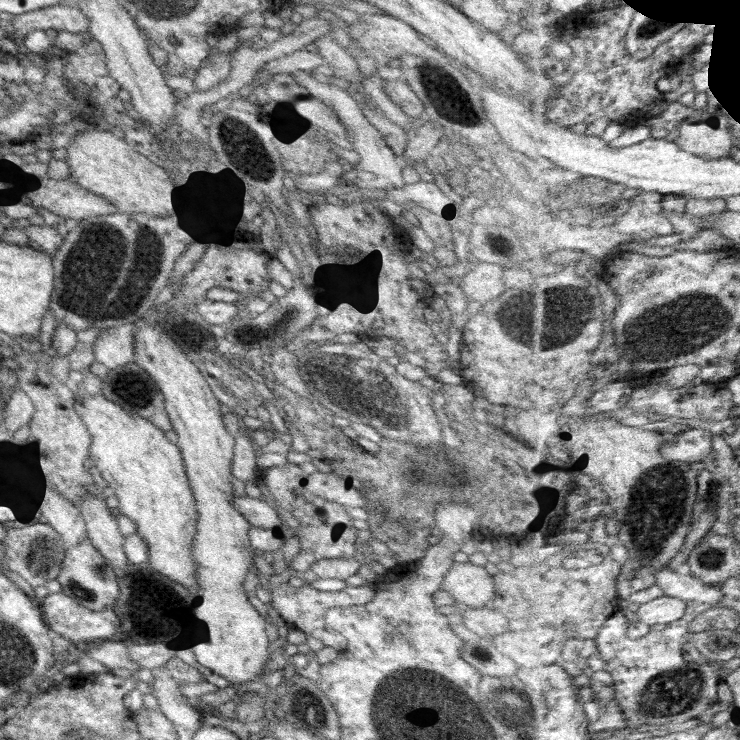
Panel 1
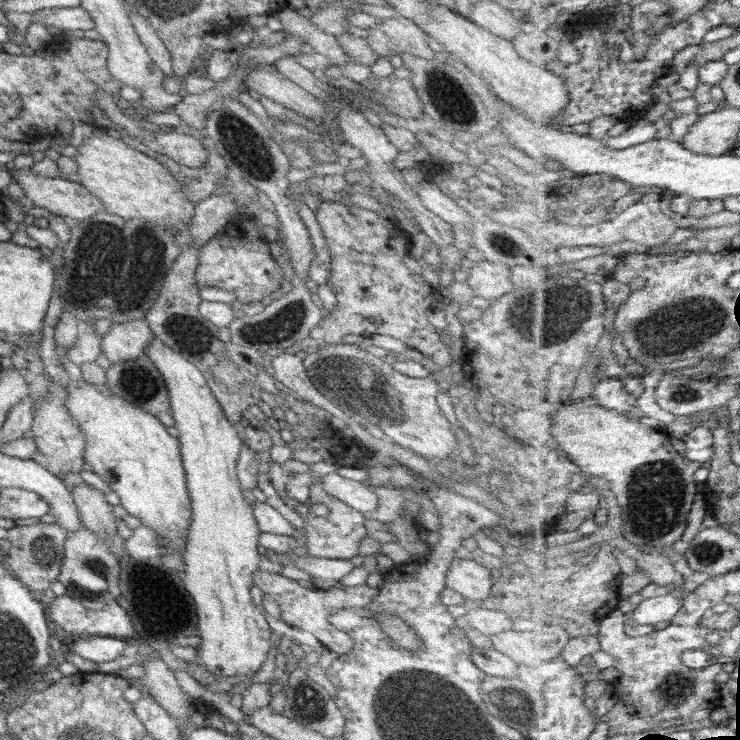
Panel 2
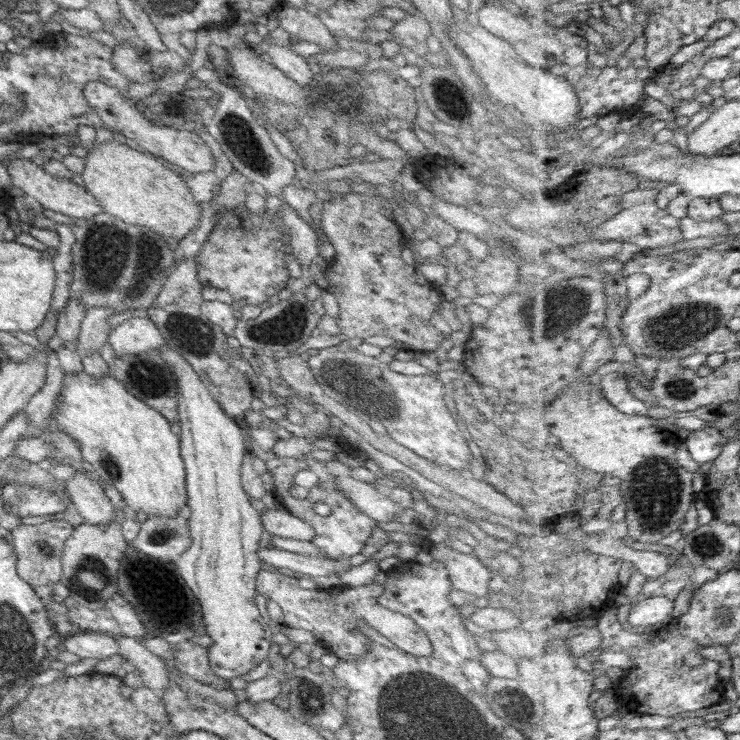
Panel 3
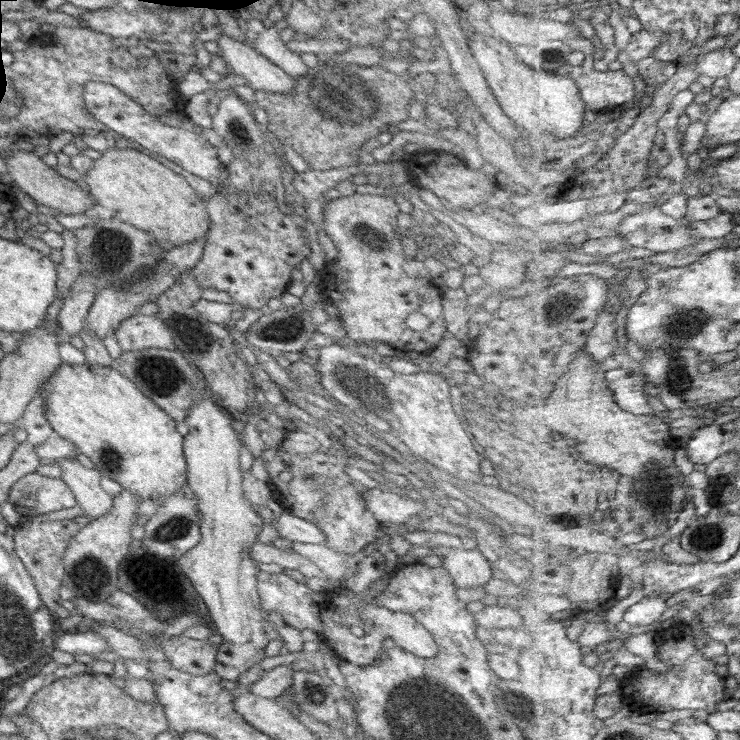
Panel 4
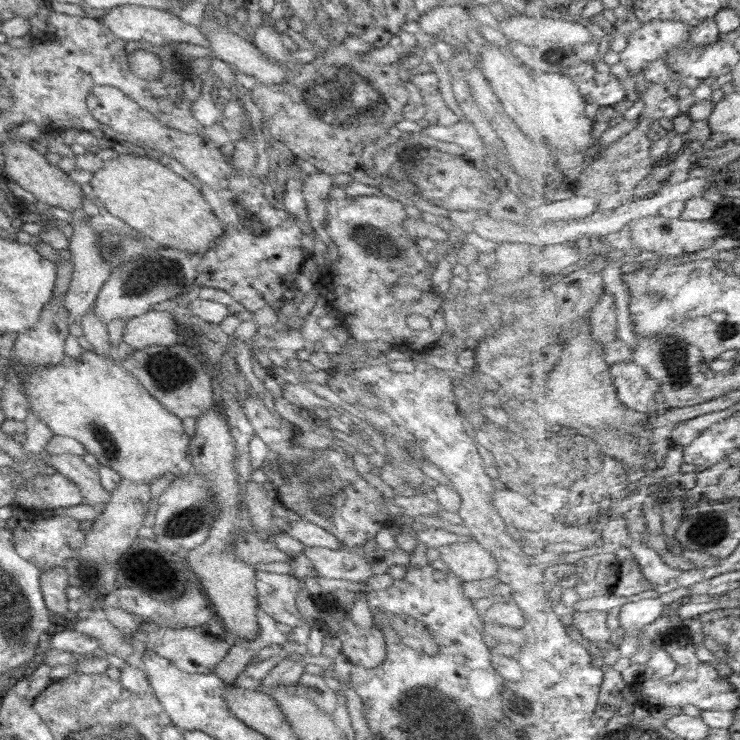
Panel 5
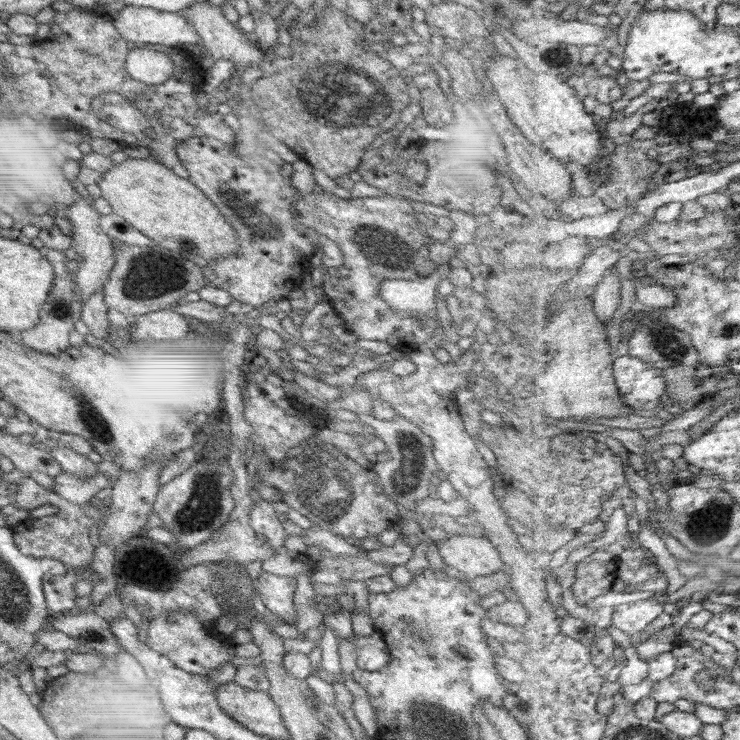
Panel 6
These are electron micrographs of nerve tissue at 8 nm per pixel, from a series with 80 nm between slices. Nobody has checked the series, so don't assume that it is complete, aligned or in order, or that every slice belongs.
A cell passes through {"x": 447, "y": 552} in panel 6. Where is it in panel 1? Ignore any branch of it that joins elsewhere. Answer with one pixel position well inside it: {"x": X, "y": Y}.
{"x": 472, "y": 587}

